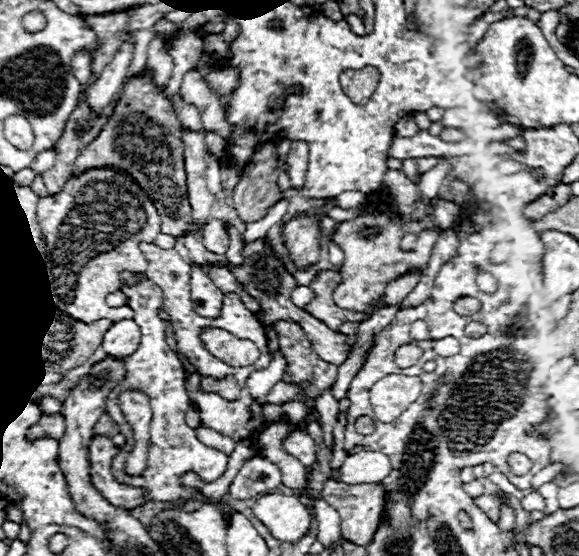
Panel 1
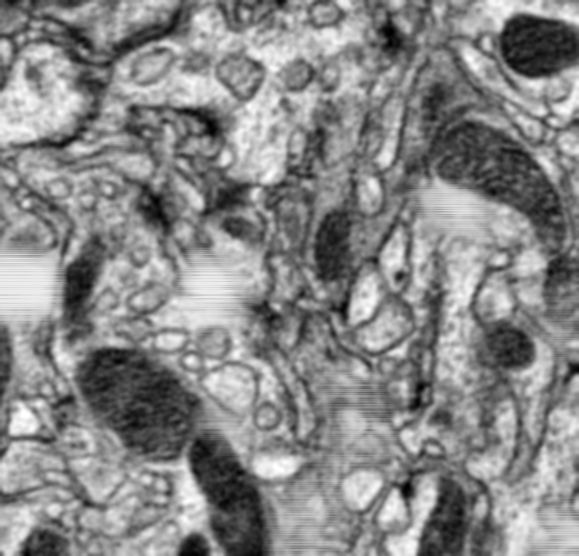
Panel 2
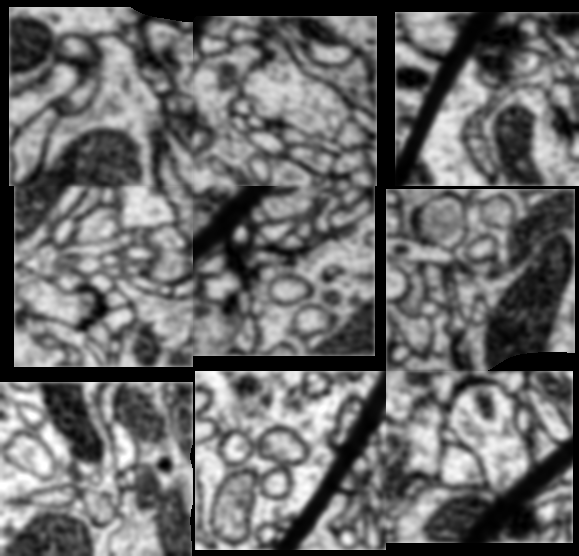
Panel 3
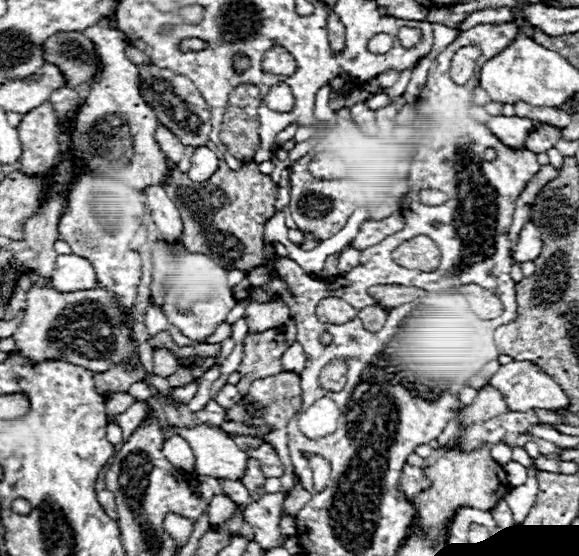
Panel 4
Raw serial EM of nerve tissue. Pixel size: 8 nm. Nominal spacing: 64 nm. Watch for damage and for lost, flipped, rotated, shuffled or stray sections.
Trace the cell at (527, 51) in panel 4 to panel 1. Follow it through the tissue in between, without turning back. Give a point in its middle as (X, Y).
(515, 71)

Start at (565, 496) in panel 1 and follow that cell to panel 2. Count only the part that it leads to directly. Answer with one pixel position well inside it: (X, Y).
(51, 510)

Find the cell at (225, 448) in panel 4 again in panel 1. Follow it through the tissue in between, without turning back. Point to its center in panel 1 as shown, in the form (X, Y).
(288, 518)

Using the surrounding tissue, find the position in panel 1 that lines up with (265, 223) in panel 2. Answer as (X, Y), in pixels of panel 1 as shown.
(335, 233)

